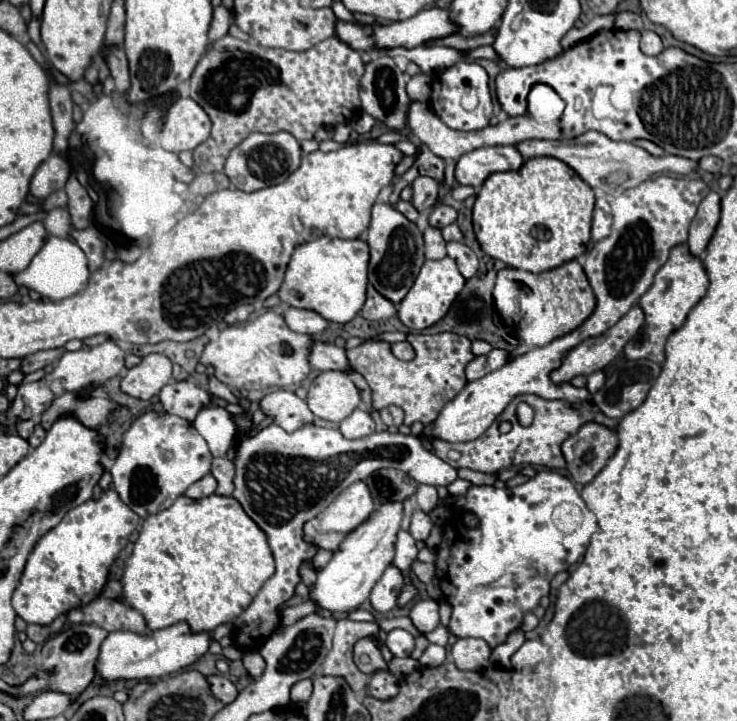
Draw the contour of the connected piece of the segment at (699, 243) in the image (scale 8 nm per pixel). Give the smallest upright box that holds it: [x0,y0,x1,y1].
[688,191,720,257]

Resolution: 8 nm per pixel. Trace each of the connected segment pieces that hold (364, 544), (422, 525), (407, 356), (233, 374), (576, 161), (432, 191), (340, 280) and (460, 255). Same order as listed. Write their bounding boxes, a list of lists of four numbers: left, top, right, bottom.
[[310,503,402,613],[410,511,432,541],[392,341,414,361],[200,311,310,389],[518,131,698,195],[412,177,440,211],[278,237,368,323],[448,243,478,279]]

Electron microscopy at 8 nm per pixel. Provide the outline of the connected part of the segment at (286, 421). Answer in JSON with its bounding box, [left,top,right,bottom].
[260,389,314,431]

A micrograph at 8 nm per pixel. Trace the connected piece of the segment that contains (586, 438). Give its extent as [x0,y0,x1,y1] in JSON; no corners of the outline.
[562,423,616,485]

